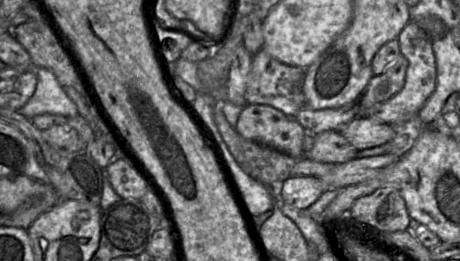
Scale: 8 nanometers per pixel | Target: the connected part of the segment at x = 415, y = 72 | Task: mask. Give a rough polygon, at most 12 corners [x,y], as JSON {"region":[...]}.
{"region":[[410,21],[397,40],[403,88],[358,117],[387,124],[419,113],[436,88],[430,37]]}

